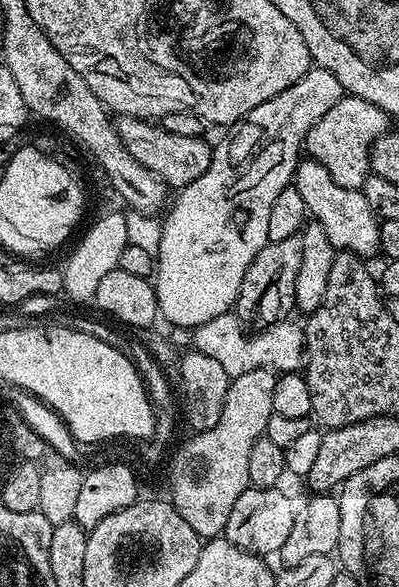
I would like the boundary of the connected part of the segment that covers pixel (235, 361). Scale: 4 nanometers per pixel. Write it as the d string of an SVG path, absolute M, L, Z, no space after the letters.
M229 311L212 318L212 322L204 322L199 328L193 329L193 347L208 354L208 358L215 362L220 362L220 366L224 366L231 378L261 368L268 368L275 374L296 372L304 364L304 328L301 323L290 323L289 319L284 319L279 324L268 324L254 330L258 332L250 333L237 315Z

